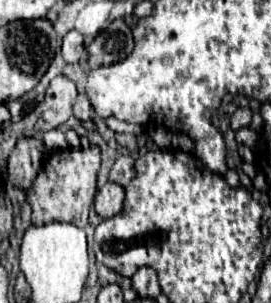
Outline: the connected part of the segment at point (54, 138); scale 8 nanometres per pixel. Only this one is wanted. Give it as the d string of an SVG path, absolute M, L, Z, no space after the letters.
M49 130L43 134L43 142L47 148L67 148L65 134L61 130Z

